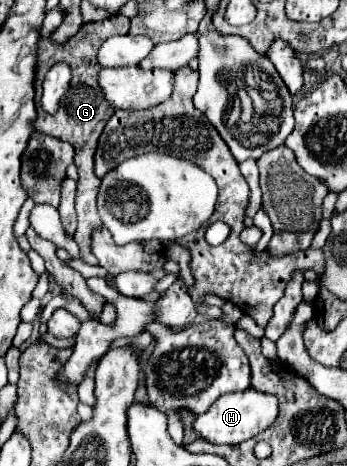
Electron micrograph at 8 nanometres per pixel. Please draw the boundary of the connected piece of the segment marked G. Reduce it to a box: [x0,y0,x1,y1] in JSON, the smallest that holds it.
[33,16,129,266]

